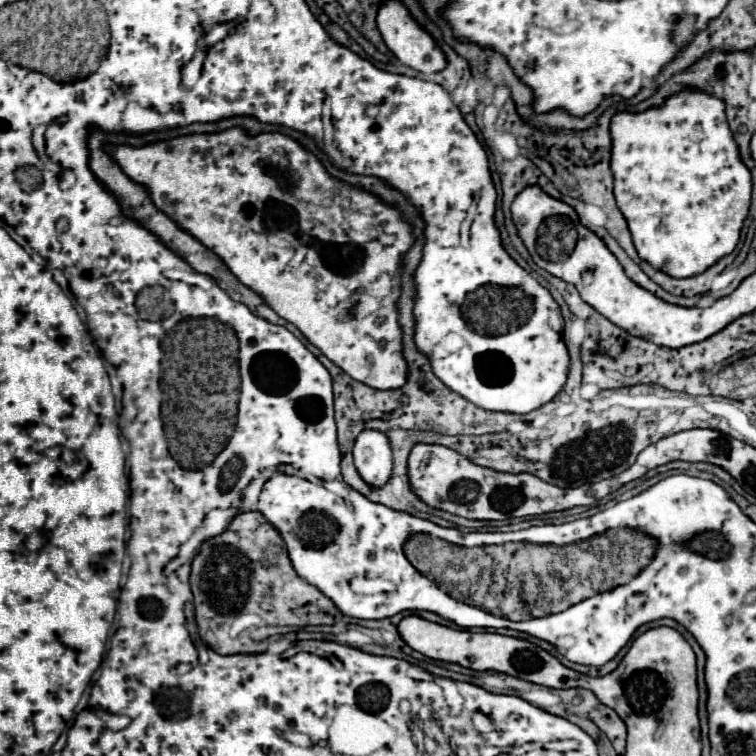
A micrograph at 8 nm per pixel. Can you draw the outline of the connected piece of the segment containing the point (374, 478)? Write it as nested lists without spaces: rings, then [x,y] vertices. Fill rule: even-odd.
[[[364,429],[354,443],[354,465],[368,485],[382,487],[392,471],[388,437],[376,429]]]

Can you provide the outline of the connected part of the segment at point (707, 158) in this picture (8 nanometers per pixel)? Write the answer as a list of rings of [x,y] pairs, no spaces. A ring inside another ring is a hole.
[[[684,87],[670,95],[660,107],[650,107],[642,113],[614,113],[610,121],[610,137],[614,197],[630,225],[638,255],[644,261],[650,261],[650,265],[672,277],[692,277],[734,251],[750,209],[752,175],[740,159],[738,145],[728,127],[724,103],[710,101],[710,93],[702,89]]]

